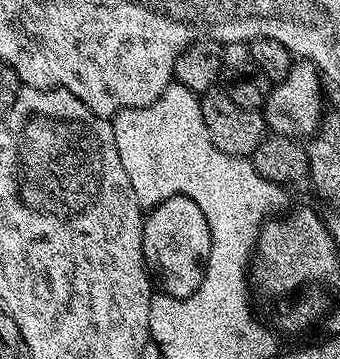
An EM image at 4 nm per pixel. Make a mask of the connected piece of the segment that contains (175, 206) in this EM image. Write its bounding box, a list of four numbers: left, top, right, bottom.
[142,195,215,298]

